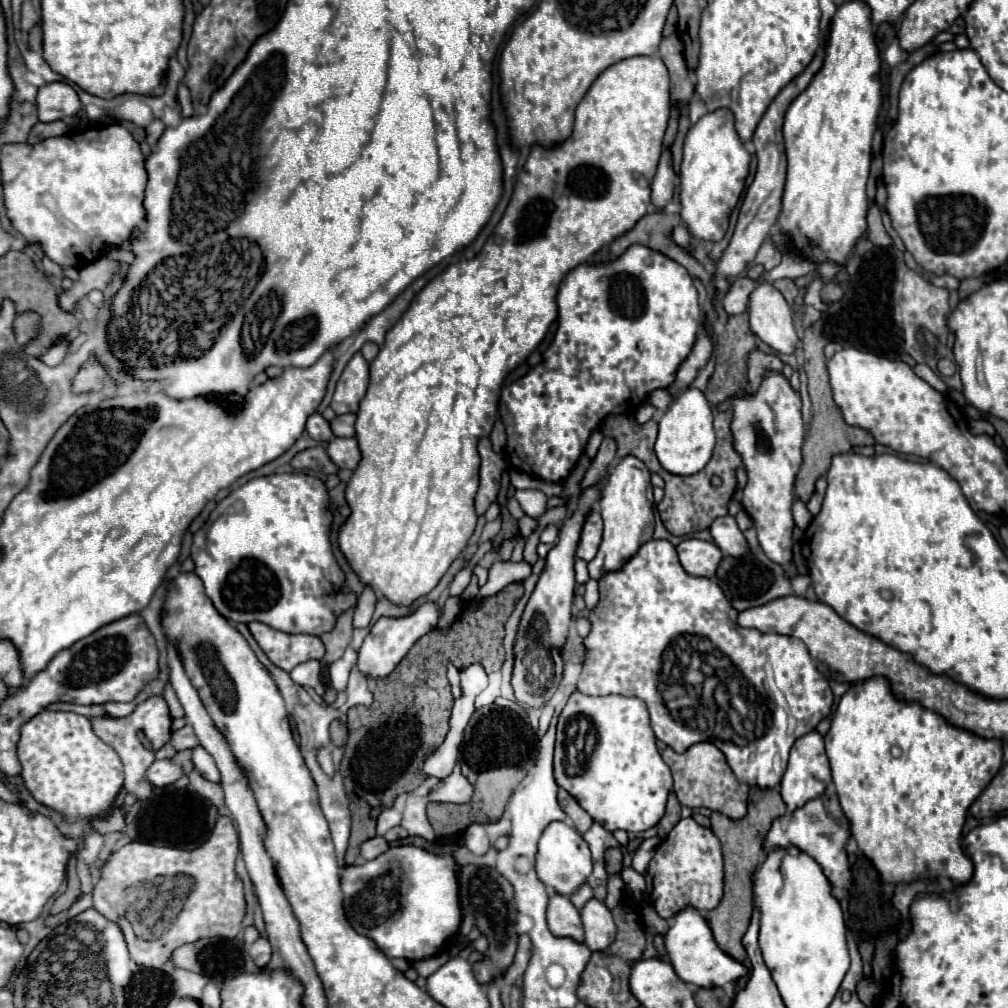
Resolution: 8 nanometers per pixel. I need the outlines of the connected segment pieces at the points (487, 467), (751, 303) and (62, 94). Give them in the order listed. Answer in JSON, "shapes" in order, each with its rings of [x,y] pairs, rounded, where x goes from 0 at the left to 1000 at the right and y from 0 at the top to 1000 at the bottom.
{"shapes":[[[[478,434],[474,438],[474,451],[476,451],[476,483],[470,493],[470,505],[474,511],[480,511],[484,501],[494,491],[494,473],[498,471],[502,457],[498,451],[488,447],[484,434]]],[[[762,279],[748,285],[742,297],[744,326],[772,350],[788,350],[792,332],[782,299]]],[[[46,82],[38,88],[36,94],[38,118],[44,122],[58,120],[65,114],[73,114],[81,104],[75,90],[67,82]]]]}

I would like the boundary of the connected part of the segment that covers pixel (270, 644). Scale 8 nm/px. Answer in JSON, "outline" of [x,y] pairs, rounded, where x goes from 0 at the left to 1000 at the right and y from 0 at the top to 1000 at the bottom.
{"outline":[[[246,618],[250,632],[256,636],[264,652],[278,664],[290,666],[296,658],[321,652],[321,638],[312,630],[290,630],[274,626],[262,618]]]}

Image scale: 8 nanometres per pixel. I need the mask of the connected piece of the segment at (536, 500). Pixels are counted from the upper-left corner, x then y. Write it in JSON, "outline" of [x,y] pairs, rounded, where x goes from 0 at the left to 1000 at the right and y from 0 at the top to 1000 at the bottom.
{"outline":[[[514,485],[510,491],[522,511],[538,511],[542,507],[542,491],[532,485]]]}

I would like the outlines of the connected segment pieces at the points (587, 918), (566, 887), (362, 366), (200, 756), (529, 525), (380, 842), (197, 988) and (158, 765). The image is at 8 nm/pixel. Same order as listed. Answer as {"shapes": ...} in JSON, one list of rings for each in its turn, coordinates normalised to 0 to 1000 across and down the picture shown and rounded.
{"shapes":[[[[585,892],[577,904],[577,918],[579,918],[579,936],[585,939],[585,943],[599,943],[609,934],[611,918],[607,912],[605,902],[593,894]]],[[[548,814],[536,834],[534,834],[534,846],[532,846],[532,866],[540,878],[550,882],[556,888],[567,888],[587,866],[587,852],[583,836],[563,814]]],[[[353,350],[345,358],[339,374],[335,376],[335,382],[333,382],[329,400],[327,400],[331,410],[333,412],[353,410],[363,390],[363,384],[365,384],[365,360],[359,354],[359,350]]],[[[196,739],[196,741],[190,743],[190,757],[192,757],[194,765],[196,765],[202,773],[206,773],[206,775],[218,775],[216,761],[214,761],[212,753],[208,751],[208,747],[206,747],[200,739]]],[[[518,513],[516,517],[514,517],[514,521],[516,521],[516,531],[518,533],[526,533],[528,531],[528,527],[534,523],[534,517],[530,515],[530,513]]],[[[371,830],[357,838],[357,848],[359,848],[359,852],[371,852],[377,846],[385,844],[385,840],[387,840],[387,836],[381,830]]],[[[173,961],[171,963],[171,973],[173,973],[173,985],[179,989],[190,989],[190,991],[198,991],[202,977],[206,975],[206,971],[202,967],[185,963],[185,961]]],[[[163,753],[163,755],[153,755],[147,765],[145,765],[145,775],[151,779],[151,781],[165,781],[169,777],[173,777],[175,773],[181,771],[181,765],[179,761],[175,761],[169,753]]]]}

